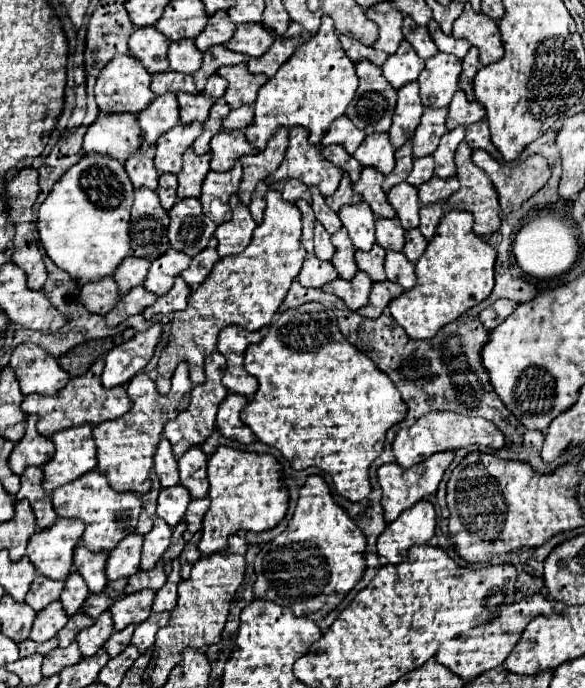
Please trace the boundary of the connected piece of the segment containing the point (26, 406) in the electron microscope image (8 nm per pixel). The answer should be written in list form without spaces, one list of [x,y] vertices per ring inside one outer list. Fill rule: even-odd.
[[[99,357],[91,369],[81,375],[81,377],[73,377],[67,387],[63,387],[55,399],[53,395],[27,395],[21,403],[21,409],[29,415],[29,413],[35,413],[39,415],[39,421],[37,421],[37,431],[45,437],[51,437],[53,433],[61,431],[61,429],[67,429],[71,425],[85,425],[85,423],[91,423],[91,425],[99,425],[103,421],[111,421],[111,419],[117,419],[121,415],[125,415],[129,409],[131,409],[131,401],[127,397],[127,391],[123,387],[113,387],[113,389],[105,389],[103,383],[101,383],[101,371],[105,367],[105,361]]]

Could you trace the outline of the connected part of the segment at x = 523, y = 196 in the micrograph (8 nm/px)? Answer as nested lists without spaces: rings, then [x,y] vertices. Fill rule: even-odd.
[[[477,149],[473,153],[473,163],[483,169],[487,173],[487,177],[491,179],[495,191],[499,193],[499,203],[501,203],[501,211],[503,213],[511,213],[511,211],[517,211],[529,197],[533,197],[551,177],[551,169],[549,169],[549,163],[545,157],[541,155],[531,155],[527,157],[525,161],[521,163],[515,163],[515,165],[509,165],[509,163],[497,163],[487,151],[483,149]]]

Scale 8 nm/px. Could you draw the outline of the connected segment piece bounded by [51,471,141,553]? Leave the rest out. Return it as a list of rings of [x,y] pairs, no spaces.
[[[91,471],[89,475],[83,475],[81,479],[75,479],[73,483],[59,487],[51,493],[51,501],[59,517],[81,519],[85,523],[83,543],[93,553],[109,553],[113,547],[117,547],[117,543],[125,539],[125,535],[135,531],[141,513],[141,499],[135,493],[113,491],[105,475],[99,475],[97,471]]]

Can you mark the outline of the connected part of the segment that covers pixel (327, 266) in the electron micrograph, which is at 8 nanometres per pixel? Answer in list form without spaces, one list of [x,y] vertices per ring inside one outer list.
[[[307,257],[303,261],[301,273],[299,273],[299,283],[303,287],[319,289],[319,287],[323,287],[325,283],[329,283],[333,279],[337,279],[337,271],[329,261],[321,261],[317,257]]]

